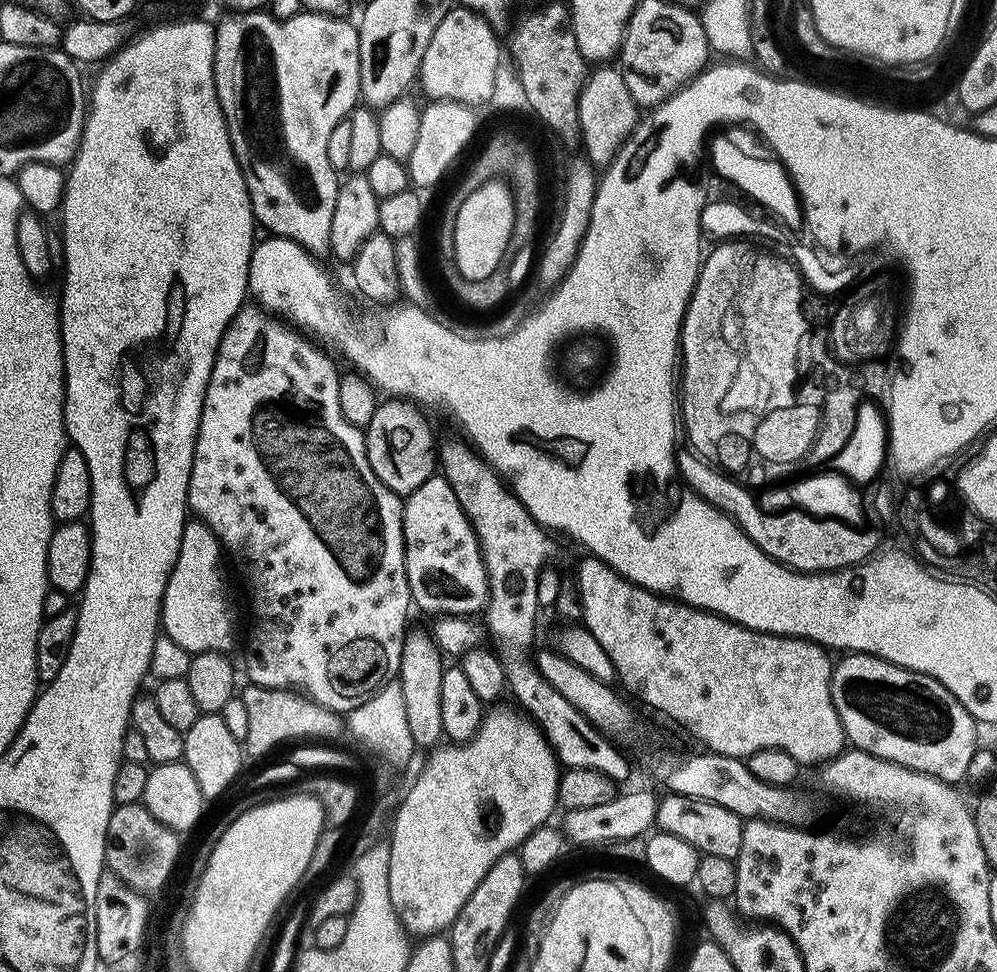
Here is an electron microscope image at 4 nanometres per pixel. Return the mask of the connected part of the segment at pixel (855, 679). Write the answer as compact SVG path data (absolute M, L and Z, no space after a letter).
M853 652L844 654L841 660L835 661L832 670L832 697L834 698L834 706L838 710L838 718L844 727L844 735L847 743L854 748L861 748L864 752L868 752L871 756L877 756L883 760L889 760L895 764L901 764L907 768L913 768L915 772L925 772L934 778L944 780L947 784L959 785L960 779L964 780L970 770L971 759L974 758L978 749L976 743L976 728L978 722L968 713L966 706L962 706L962 702L958 702L958 698L954 698L954 694L950 694L950 690L946 690L946 686L942 686L942 682L938 682L934 678L930 678L921 672L915 672L909 668L903 668L897 664L892 664L888 660L883 660L881 656L869 656L866 652Z

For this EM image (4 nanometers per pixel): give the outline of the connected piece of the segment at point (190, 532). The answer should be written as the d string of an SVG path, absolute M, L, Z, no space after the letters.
M199 518L184 525L182 546L166 582L160 607L163 635L169 636L182 650L227 653L236 640L236 620L232 617L232 600L228 597L228 580L224 577L224 560L220 540L210 526Z

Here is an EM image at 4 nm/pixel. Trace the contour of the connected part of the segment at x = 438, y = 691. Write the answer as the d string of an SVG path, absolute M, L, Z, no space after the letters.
M414 628L404 633L398 687L402 694L402 702L406 705L406 722L410 722L413 745L420 747L421 744L424 750L428 750L439 745L444 736L442 674L446 667L446 656L427 631L424 633L422 629Z

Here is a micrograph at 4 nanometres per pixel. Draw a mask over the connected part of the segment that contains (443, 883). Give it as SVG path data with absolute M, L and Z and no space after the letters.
M496 706L485 711L479 730L472 735L467 744L444 742L433 747L427 753L428 761L425 762L420 777L413 782L412 789L402 796L395 810L394 819L390 824L390 839L387 841L390 846L390 902L398 914L401 924L404 925L404 931L413 937L431 937L451 929L456 915L462 910L462 906L466 906L466 898L470 898L470 894L474 894L474 886L478 886L478 882L482 882L482 878L486 878L486 870L490 870L490 866L494 866L494 862L498 862L498 858L515 853L524 843L525 838L534 830L545 827L551 821L548 819L551 818L552 811L557 811L562 765L556 757L555 749L549 744L548 737L544 735L540 725L531 716L522 714L521 709L516 706L500 707Z

